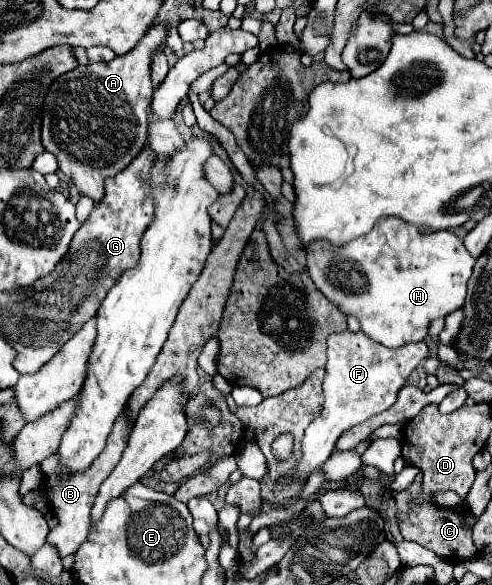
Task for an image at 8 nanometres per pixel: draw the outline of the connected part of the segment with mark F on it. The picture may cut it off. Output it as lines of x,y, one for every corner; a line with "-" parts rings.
342,332
328,338
328,362
324,376
324,406
322,412
306,428
302,438
302,456
294,464
292,474
282,474
276,480
276,490
286,490
296,482
306,482
310,474
320,470
320,466
330,458
334,442
352,426
362,424
374,414
388,410
396,402
398,390
406,384
410,372
430,356
424,342
410,342
400,348
386,348
362,332

